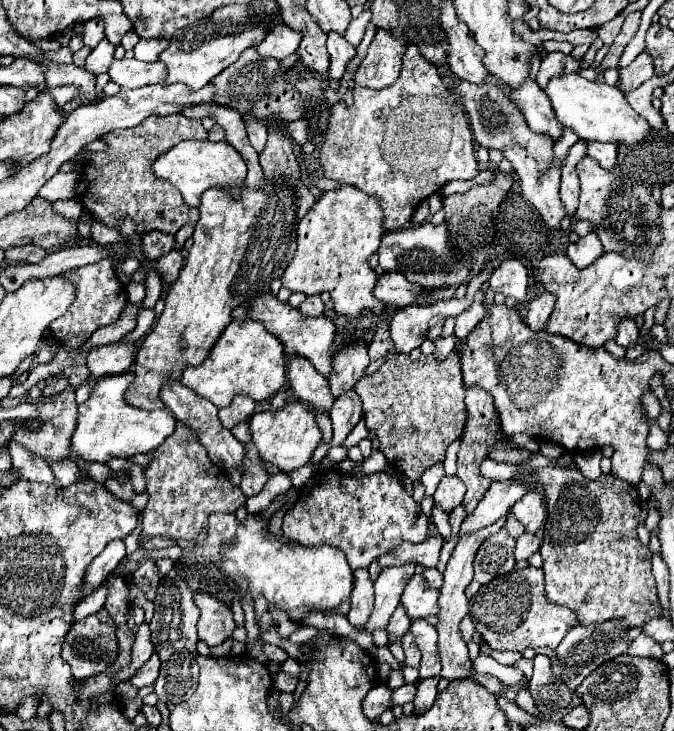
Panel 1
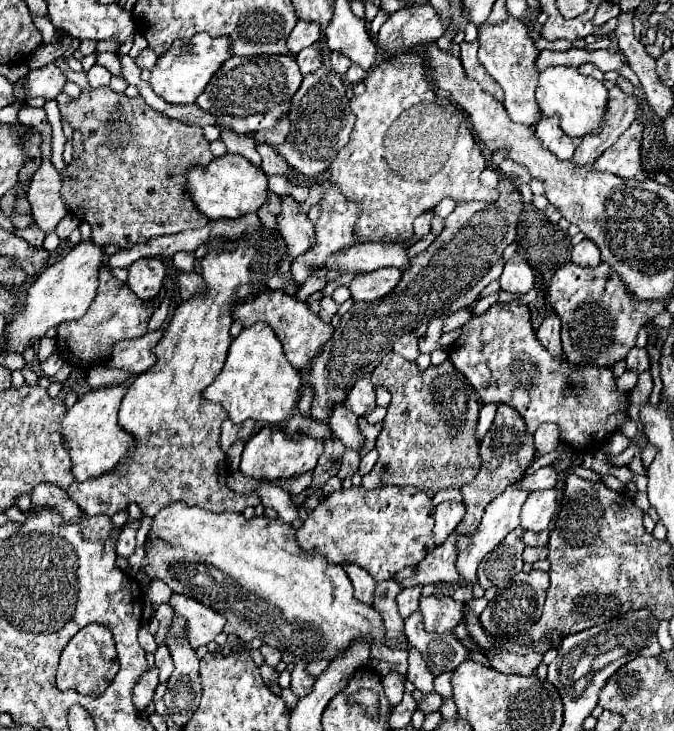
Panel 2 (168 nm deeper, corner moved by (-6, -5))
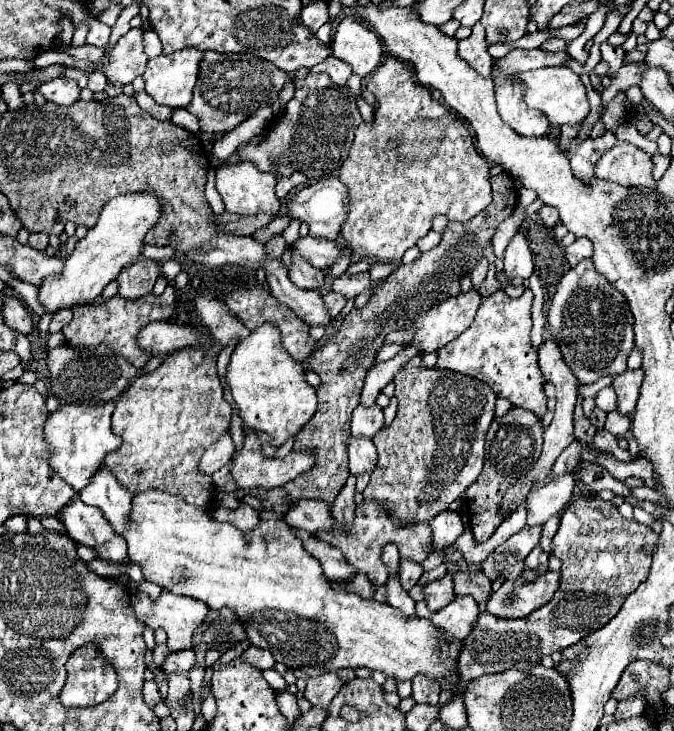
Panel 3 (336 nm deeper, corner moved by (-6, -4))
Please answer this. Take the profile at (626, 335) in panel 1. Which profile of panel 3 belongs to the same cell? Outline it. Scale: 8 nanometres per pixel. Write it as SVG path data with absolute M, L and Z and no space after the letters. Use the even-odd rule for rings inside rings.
M627 370L621 376L615 376L615 380L611 382L617 394L617 412L621 416L633 416L641 382L643 382L643 374L639 370L633 370L633 372Z

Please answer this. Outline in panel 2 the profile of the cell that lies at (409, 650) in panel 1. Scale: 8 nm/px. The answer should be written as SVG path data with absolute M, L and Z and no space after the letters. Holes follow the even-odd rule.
M411 647L409 649L409 669L407 669L407 679L415 685L415 689L419 689L421 693L431 693L433 691L433 675L427 669L421 653Z

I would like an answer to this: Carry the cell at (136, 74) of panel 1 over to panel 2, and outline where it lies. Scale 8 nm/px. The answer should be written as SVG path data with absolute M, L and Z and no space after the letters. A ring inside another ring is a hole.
M101 53L101 55L97 55L97 63L107 67L113 77L123 77L123 67L121 67L121 61L119 61L119 57L115 53Z

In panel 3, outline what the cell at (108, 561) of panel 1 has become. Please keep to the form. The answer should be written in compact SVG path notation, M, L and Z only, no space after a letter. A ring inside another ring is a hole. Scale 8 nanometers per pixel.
M101 466L93 474L89 486L85 486L79 494L87 506L101 508L113 530L121 534L121 528L125 528L125 516L129 516L131 494L117 482L107 466Z

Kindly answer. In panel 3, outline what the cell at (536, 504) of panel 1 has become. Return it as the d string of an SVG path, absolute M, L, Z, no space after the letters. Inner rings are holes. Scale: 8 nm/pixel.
M575 474L555 476L549 484L533 490L527 496L527 526L545 524L551 516L561 514L571 502Z

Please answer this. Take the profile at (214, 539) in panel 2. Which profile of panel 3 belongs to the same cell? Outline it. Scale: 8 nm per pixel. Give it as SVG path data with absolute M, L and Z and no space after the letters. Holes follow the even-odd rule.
M147 490L147 492L135 494L133 500L131 500L131 514L129 514L129 518L131 518L131 524L123 532L123 538L127 540L129 560L135 562L135 564L139 564L143 568L145 580L155 582L157 586L161 586L161 588L165 588L165 590L169 590L169 592L173 592L177 596L197 598L197 600L205 602L209 608L213 608L213 610L221 610L223 606L233 608L233 612L237 612L237 616L241 616L241 620L245 620L245 630L249 632L249 642L255 644L255 646L259 646L259 648L263 648L263 650L269 650L273 654L275 662L283 662L291 670L301 670L305 676L319 676L323 672L337 672L341 668L359 668L359 666L365 666L369 670L381 670L387 678L393 678L397 682L413 680L417 674L425 674L425 676L437 680L441 686L449 686L451 688L451 696L463 694L463 690L461 690L461 678L459 678L459 668L457 668L459 652L463 648L461 640L455 640L455 638L445 636L429 620L407 618L397 608L393 608L389 604L371 602L371 600L365 600L365 598L361 598L361 596L357 596L353 592L337 592L335 588L331 588L331 582L325 580L325 576L321 572L321 564L313 556L309 556L305 552L301 540L293 536L293 532L289 530L289 526L285 524L283 518L265 520L265 522L259 522L253 528L253 532L241 532L239 528L235 528L229 522L215 522L215 520L211 520L211 516L203 508L197 508L197 506L187 504L181 496L173 496L173 494L167 494L167 492L161 492L161 490ZM441 640L447 642L447 656L445 658L441 658Z

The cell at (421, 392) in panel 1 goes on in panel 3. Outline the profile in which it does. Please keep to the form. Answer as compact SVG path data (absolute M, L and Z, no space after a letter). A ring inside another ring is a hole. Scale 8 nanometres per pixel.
M413 356L395 374L399 410L395 420L373 438L379 462L363 492L363 498L379 502L397 526L429 522L477 480L485 434L495 418L497 394L487 384L459 372L419 368L419 362L421 356Z

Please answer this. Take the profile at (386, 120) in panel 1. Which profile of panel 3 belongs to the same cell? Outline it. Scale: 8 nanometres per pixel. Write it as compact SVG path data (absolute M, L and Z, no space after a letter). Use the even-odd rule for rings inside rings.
M387 56L385 62L367 78L367 90L377 98L375 120L373 124L363 122L357 128L349 158L343 162L339 172L339 180L349 188L349 214L341 234L353 250L351 262L369 260L371 264L395 264L401 262L407 248L415 246L415 242L431 230L431 222L437 214L443 214L449 220L467 222L491 204L491 164L475 148L471 132L461 122L459 114L435 102L431 90L417 82L405 62Z

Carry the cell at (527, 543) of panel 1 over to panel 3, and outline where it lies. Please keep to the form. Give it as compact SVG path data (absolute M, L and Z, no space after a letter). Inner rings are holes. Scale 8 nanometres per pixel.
M537 546L537 548L533 548L531 554L525 558L525 566L531 568L531 570L535 570L535 568L539 568L539 566L547 566L547 560L549 560L549 554L543 552L541 546Z

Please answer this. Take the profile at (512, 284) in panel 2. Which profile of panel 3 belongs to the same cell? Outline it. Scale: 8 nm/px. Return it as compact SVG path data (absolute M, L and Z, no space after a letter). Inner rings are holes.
M517 232L505 248L505 274L509 278L529 278L533 272L531 250L521 232Z

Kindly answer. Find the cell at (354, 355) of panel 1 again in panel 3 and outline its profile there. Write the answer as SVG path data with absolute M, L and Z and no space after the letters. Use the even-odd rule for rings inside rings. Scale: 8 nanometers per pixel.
M379 406L355 408L351 420L351 434L355 438L373 438L381 428L383 428L383 410Z

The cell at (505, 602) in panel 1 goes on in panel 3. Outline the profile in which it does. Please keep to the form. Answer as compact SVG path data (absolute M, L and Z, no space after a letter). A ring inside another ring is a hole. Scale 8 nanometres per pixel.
M545 572L535 582L527 584L521 578L507 580L489 598L487 612L499 618L523 618L545 606L559 588L559 572Z

